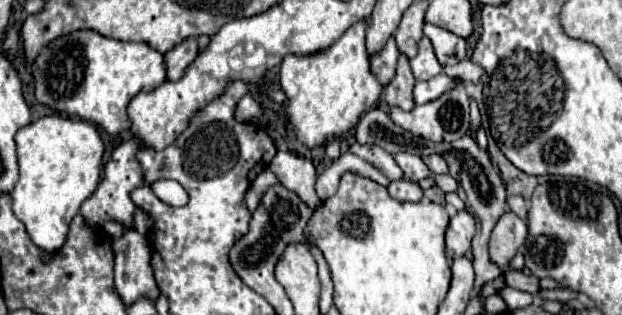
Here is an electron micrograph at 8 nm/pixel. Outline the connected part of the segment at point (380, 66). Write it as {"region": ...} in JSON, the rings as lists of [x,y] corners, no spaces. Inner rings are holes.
{"region":[[[391,36],[387,40],[387,44],[377,54],[373,54],[373,58],[371,58],[371,68],[373,68],[373,72],[377,74],[377,78],[383,86],[395,76],[397,56],[399,56],[399,48],[395,44],[395,38]]]}

